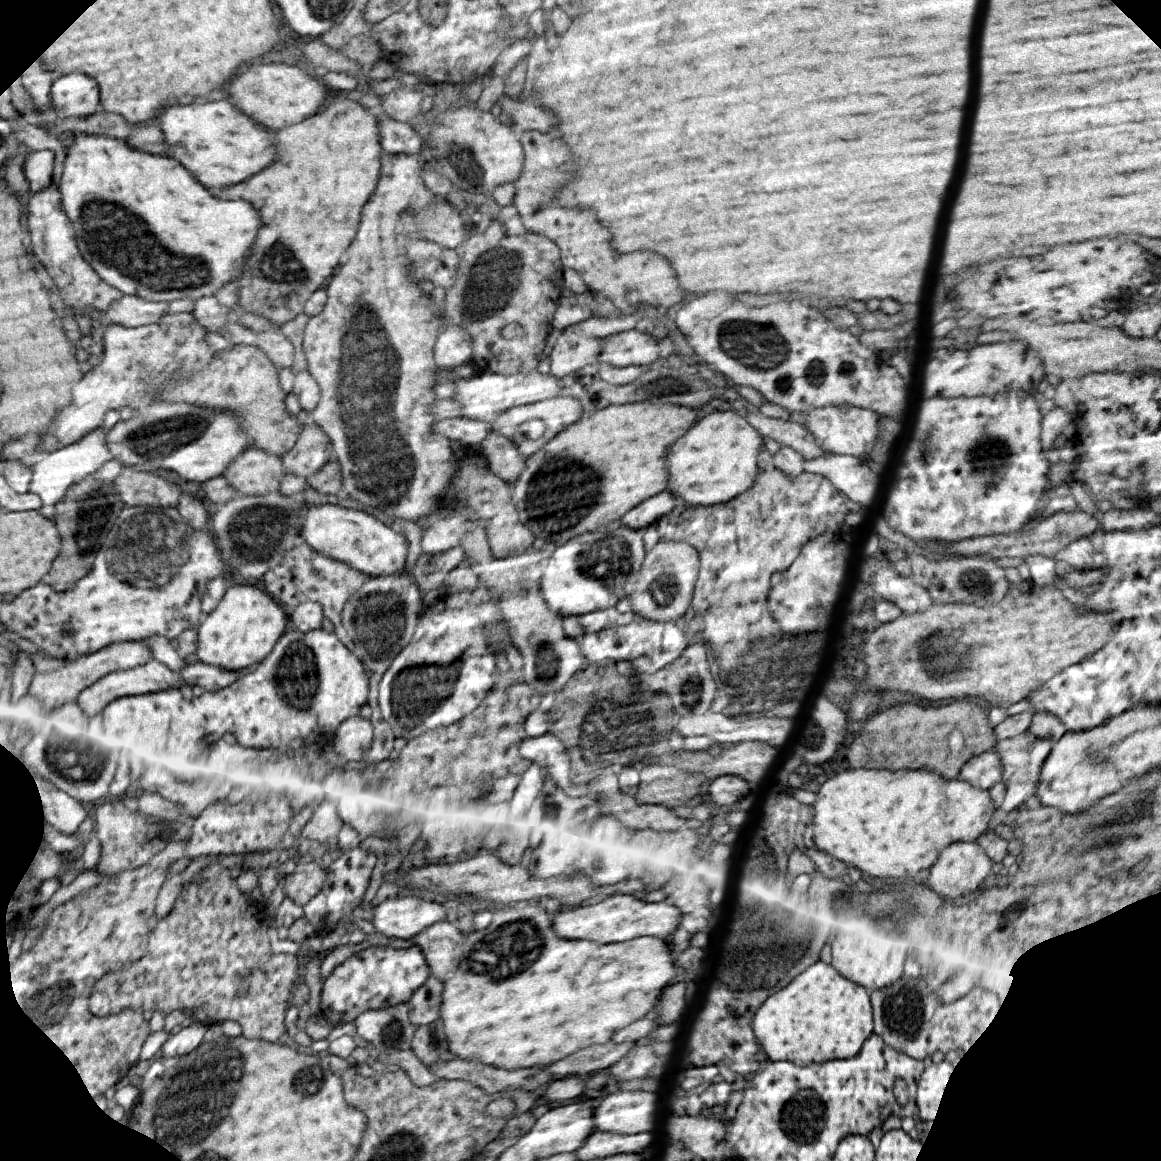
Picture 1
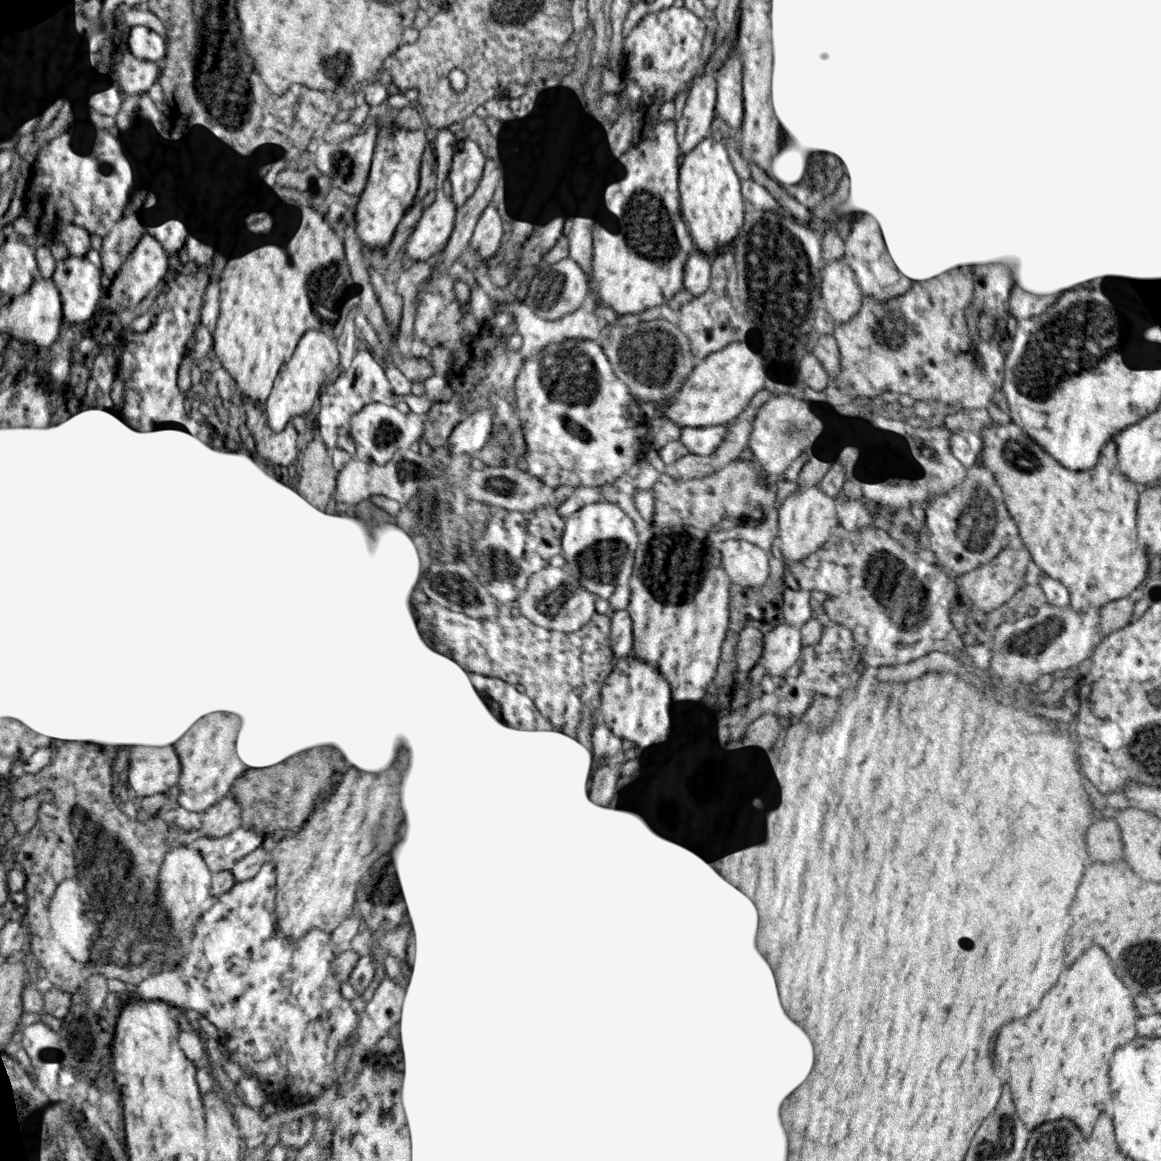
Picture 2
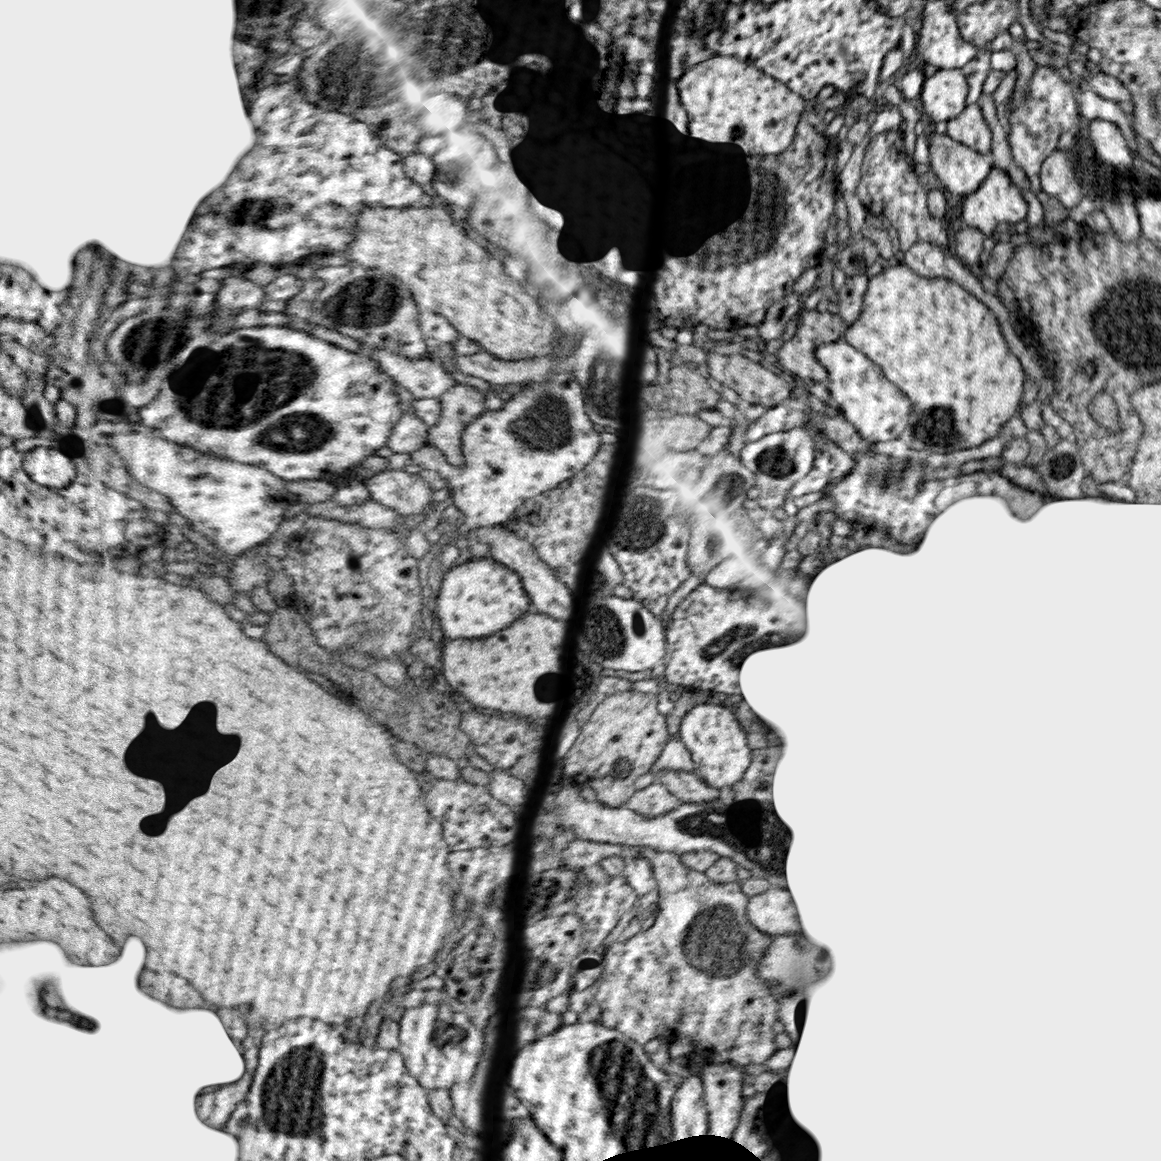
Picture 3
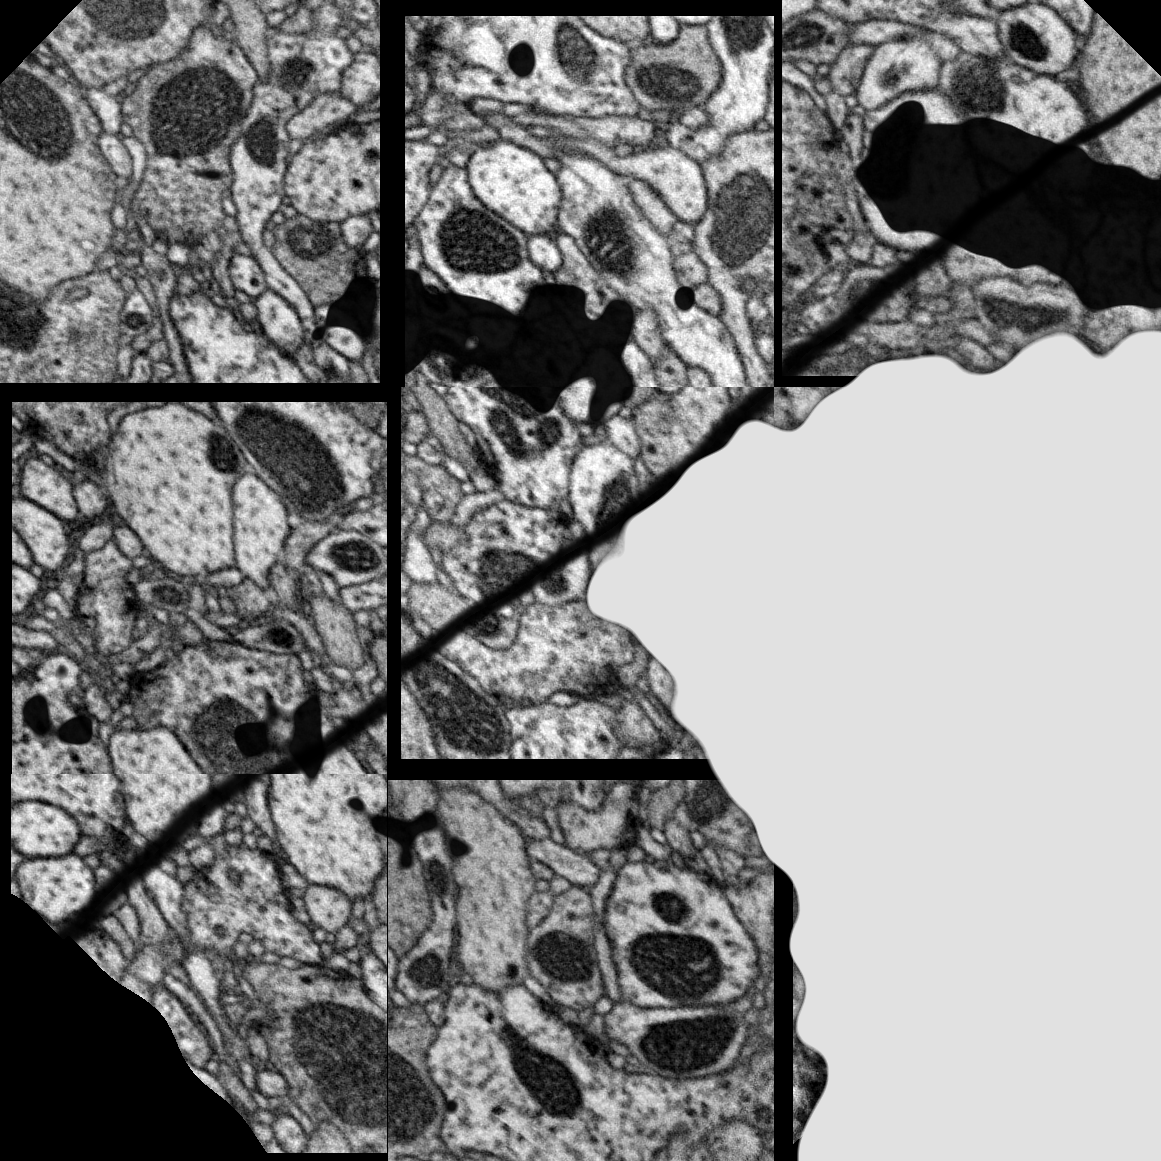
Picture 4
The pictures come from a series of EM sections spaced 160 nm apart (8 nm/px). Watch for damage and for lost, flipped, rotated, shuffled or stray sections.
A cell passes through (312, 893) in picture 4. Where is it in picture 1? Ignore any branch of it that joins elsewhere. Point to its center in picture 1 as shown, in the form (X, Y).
(961, 870)

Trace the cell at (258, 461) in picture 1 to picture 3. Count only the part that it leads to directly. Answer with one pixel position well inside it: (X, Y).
(778, 912)

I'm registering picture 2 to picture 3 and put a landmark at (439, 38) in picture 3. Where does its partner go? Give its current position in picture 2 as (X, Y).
(107, 872)

